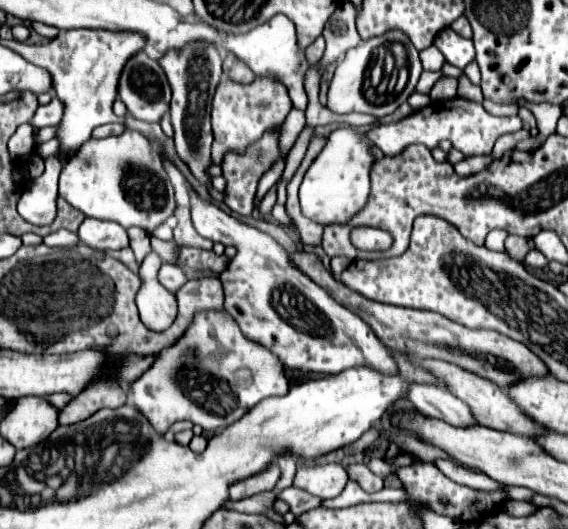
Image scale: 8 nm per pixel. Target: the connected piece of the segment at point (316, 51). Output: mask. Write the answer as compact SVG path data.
M320 36L320 38L316 38L316 40L306 48L306 58L308 58L310 64L320 62L320 58L322 58L322 54L324 54L324 46L326 46L324 36Z

